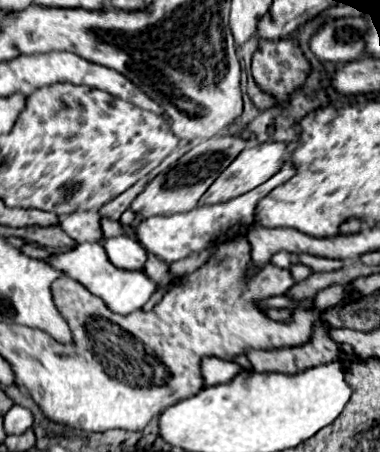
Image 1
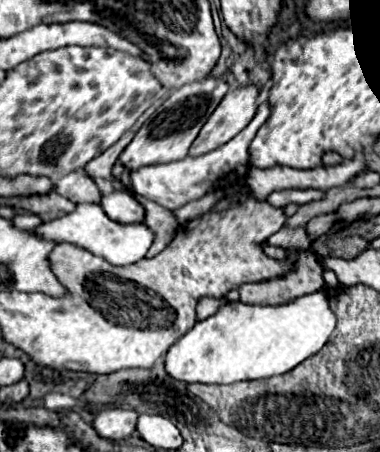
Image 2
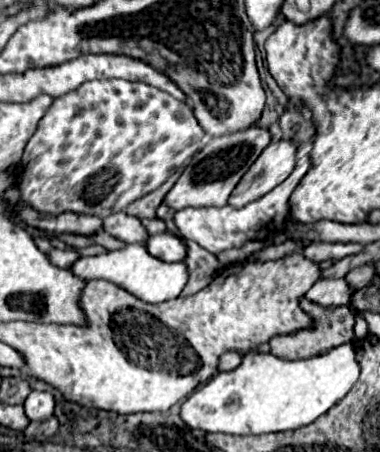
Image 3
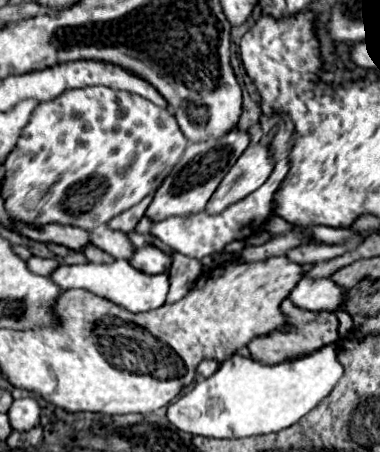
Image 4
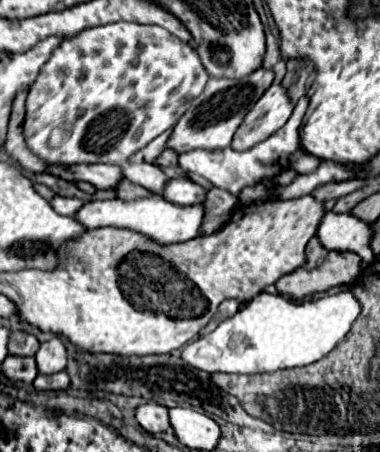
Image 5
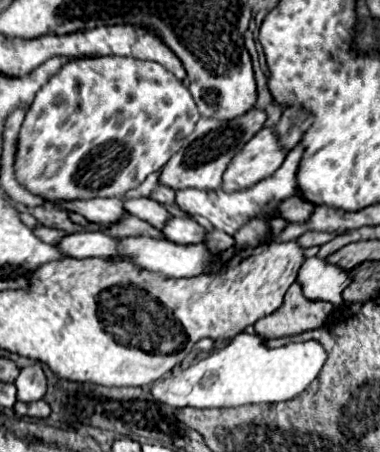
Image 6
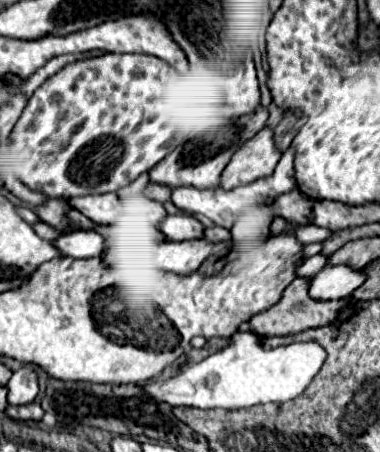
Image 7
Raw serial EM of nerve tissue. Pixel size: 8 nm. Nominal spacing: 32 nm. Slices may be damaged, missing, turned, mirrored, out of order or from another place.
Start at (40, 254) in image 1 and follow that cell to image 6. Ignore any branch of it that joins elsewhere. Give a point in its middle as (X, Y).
(51, 235)

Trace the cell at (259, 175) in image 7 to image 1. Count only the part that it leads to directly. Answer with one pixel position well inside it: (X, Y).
(254, 167)

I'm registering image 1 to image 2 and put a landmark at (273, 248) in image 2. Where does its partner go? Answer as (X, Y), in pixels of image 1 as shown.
(280, 312)

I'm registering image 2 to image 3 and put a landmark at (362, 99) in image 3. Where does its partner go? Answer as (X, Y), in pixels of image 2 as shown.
(310, 46)

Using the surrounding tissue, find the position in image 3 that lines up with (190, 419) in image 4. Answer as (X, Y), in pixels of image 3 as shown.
(201, 416)

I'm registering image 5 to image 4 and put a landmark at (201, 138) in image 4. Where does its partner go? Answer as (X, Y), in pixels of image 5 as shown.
(223, 74)

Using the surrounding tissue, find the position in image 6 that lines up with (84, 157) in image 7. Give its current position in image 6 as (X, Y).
(90, 162)

